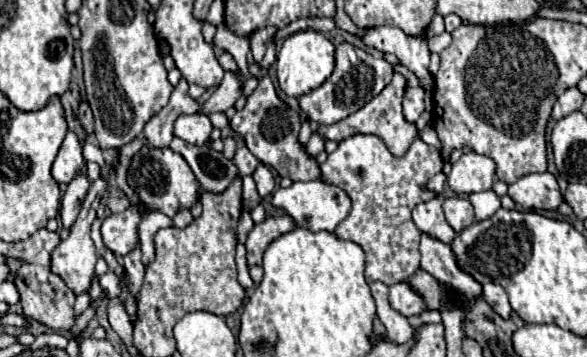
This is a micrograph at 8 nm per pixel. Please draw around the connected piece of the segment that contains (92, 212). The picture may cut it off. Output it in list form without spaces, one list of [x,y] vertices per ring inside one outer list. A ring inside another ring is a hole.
[[[98,178],[96,182],[92,182],[88,194],[86,194],[86,200],[82,204],[82,210],[78,214],[78,220],[74,222],[70,234],[66,240],[60,242],[60,246],[56,246],[56,250],[52,252],[52,258],[50,258],[50,266],[52,266],[52,272],[56,272],[68,288],[72,288],[72,292],[78,296],[78,294],[84,294],[90,290],[90,284],[94,280],[94,264],[96,264],[96,246],[90,238],[90,226],[96,218],[96,210],[98,210],[98,204],[102,200],[102,196],[106,194],[106,182],[102,178]]]

